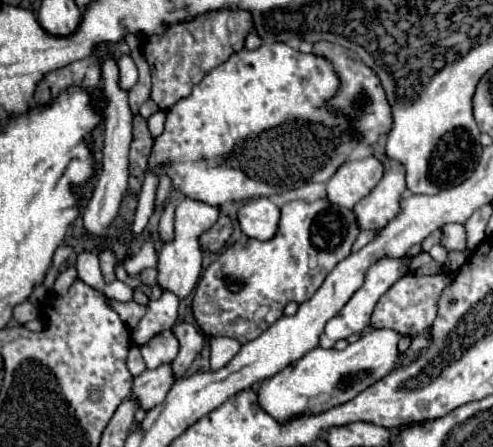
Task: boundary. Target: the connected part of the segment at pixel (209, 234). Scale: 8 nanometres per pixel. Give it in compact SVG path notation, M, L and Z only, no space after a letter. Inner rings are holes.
M220 216L218 222L200 236L200 244L206 246L208 252L220 252L226 246L232 230L232 220L228 216Z

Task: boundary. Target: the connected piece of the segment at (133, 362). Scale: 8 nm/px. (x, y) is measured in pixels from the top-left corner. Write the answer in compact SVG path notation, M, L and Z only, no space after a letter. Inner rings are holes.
M136 346L130 348L128 358L126 358L126 366L128 366L128 370L130 370L132 376L138 376L138 374L142 374L146 370L146 364L142 360L142 354L140 354L140 350Z

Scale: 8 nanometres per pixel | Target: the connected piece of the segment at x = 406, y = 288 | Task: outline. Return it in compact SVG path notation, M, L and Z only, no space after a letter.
M404 276L382 296L372 314L372 328L390 328L400 334L418 336L430 328L436 316L436 300L450 280L442 276Z

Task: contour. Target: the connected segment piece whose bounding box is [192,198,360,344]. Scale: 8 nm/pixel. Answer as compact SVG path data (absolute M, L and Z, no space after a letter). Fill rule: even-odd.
M322 198L316 202L304 202L304 200L292 200L282 206L280 226L272 240L260 242L260 240L246 240L236 242L228 246L202 274L194 300L192 300L192 312L200 326L200 330L214 338L214 336L228 336L238 340L240 344L246 344L254 338L258 338L266 328L270 328L282 314L284 306L288 302L306 302L314 296L314 292L322 286L324 278L330 274L330 270L342 262L346 256L350 256L350 248L360 234L358 224L354 220L352 210L338 208L330 204L330 200Z

